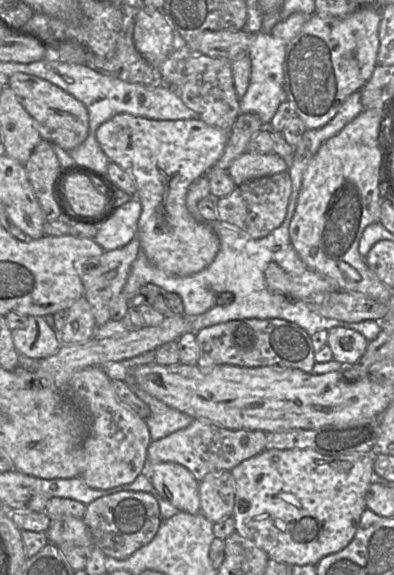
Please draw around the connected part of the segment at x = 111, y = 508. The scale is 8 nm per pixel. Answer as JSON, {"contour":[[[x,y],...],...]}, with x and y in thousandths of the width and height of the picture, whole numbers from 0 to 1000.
{"contour":[[[307,854],[254,864],[221,878],[211,897],[236,936],[236,951],[254,955],[272,969],[320,972],[345,957],[376,946],[398,929],[411,910],[401,870],[381,857],[363,854]]]}

